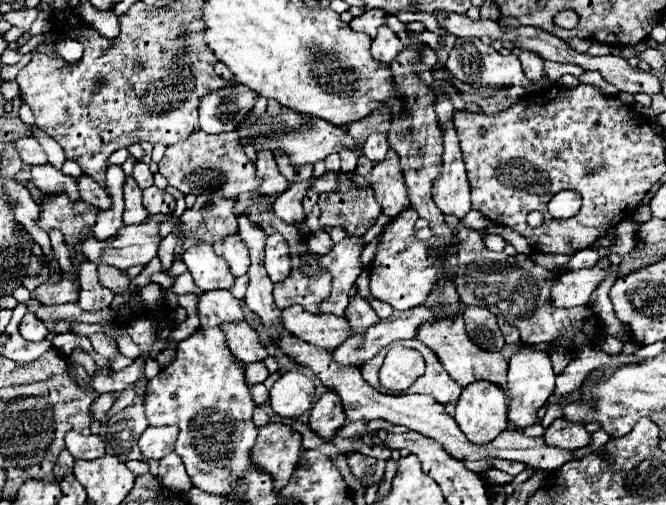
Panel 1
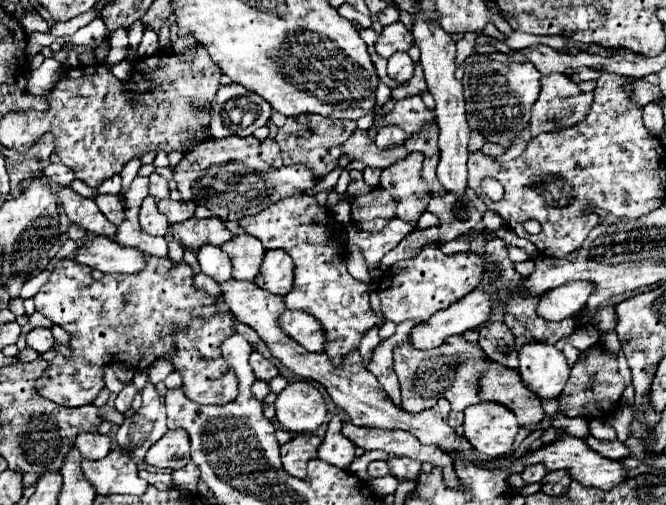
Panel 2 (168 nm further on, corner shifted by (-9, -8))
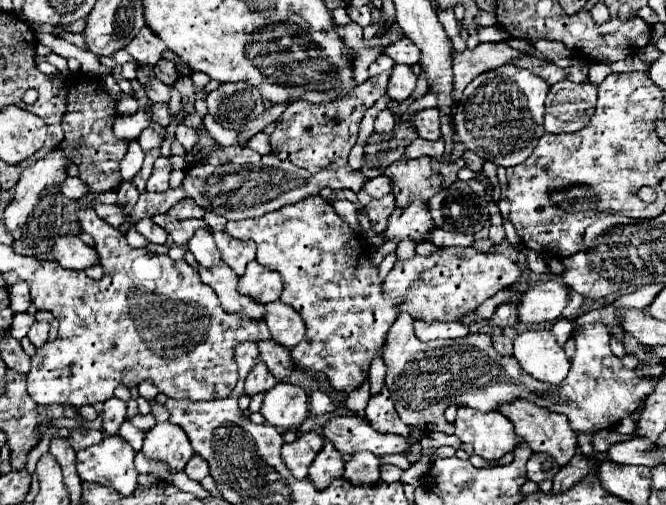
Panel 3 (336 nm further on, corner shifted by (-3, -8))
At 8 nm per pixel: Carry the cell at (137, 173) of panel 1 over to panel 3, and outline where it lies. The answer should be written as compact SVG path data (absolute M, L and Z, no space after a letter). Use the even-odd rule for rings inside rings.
M154 169L150 179L148 179L148 185L146 185L146 191L154 191L154 193L164 193L168 191L168 179L170 179L170 169Z

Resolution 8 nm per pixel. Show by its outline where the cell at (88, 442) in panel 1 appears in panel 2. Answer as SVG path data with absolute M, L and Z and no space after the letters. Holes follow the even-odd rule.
M80 433L76 437L76 449L82 453L82 457L88 459L102 459L110 453L110 437L100 433Z

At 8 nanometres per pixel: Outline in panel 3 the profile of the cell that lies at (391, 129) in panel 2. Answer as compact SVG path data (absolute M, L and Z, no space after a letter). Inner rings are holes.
M388 109L380 111L376 117L376 123L374 123L374 131L376 133L392 133L392 129L394 129L394 115Z

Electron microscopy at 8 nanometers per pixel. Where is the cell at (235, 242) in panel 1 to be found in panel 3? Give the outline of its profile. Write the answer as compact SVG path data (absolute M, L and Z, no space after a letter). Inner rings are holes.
M212 233L212 235L214 235L214 241L218 245L218 251L222 255L222 261L238 277L242 277L244 269L246 269L246 263L256 257L256 243L252 239L242 241L242 239L230 237L228 233Z

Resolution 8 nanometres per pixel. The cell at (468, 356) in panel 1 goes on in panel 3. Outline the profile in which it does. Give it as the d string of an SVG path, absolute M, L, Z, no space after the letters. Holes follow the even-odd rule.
M514 399L510 403L504 403L500 405L498 409L500 413L504 413L512 423L514 423L514 431L520 439L524 439L528 443L528 447L534 451L534 453L546 453L546 455L552 455L560 465L566 465L574 455L576 455L576 431L570 429L568 425L568 419L560 413L552 413L544 407L538 407L526 399Z

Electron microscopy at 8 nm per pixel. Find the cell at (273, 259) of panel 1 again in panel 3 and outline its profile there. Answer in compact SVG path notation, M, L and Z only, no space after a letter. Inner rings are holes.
M254 259L246 265L246 273L240 277L240 293L260 303L272 303L280 299L282 277L274 269L268 269Z

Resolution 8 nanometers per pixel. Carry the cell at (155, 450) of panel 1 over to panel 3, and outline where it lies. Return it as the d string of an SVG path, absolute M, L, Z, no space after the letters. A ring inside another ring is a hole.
M172 423L154 425L144 437L142 453L146 459L164 461L172 471L182 471L194 455L184 429Z

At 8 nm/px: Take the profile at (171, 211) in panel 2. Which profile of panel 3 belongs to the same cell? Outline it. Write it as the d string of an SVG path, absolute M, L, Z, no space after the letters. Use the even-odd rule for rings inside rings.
M182 199L182 201L178 201L174 207L170 207L168 209L168 215L172 217L172 219L192 219L192 217L204 217L204 213L206 213L206 209L202 209L202 207L198 207L192 199Z

